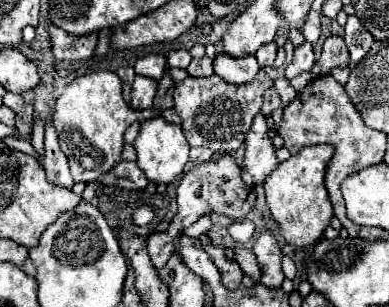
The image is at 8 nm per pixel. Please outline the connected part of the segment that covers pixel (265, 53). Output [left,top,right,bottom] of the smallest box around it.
[255,43,277,67]

